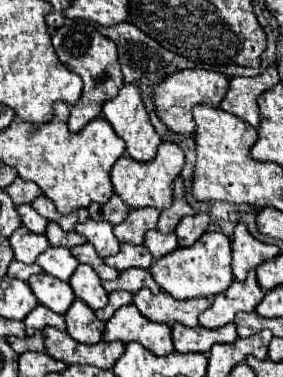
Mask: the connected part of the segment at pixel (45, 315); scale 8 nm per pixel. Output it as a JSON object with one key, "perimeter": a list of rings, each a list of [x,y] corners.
{"perimeter":[[[37,306],[33,312],[27,314],[25,318],[25,326],[27,326],[27,334],[35,334],[37,330],[43,330],[45,326],[55,326],[59,330],[65,330],[65,318],[61,314],[55,314],[53,310],[45,308],[45,306]]]}

